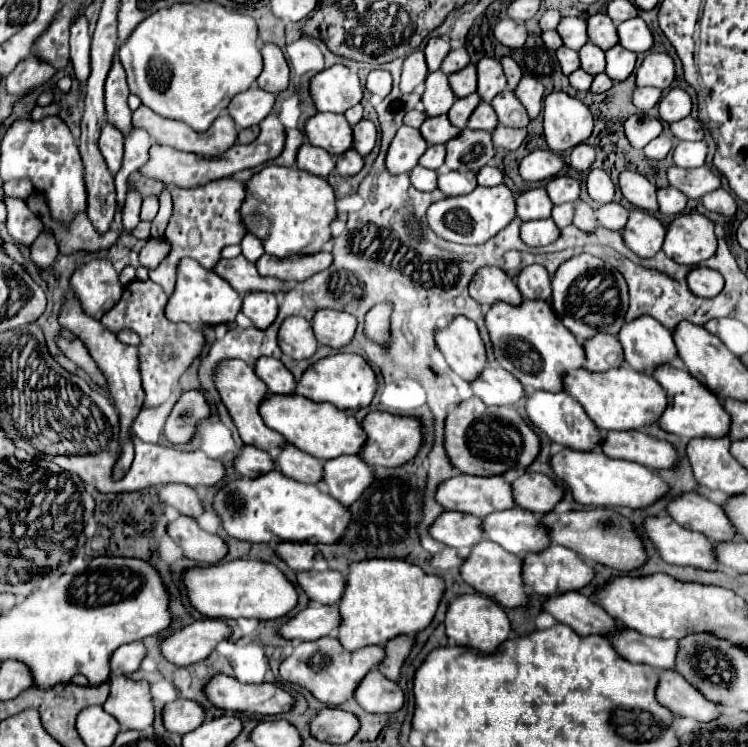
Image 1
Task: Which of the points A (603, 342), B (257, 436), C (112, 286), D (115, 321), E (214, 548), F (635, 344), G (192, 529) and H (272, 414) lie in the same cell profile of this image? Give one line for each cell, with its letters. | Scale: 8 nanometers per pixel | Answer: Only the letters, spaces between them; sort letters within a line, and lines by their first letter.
A
B
C
D
E G
F
H

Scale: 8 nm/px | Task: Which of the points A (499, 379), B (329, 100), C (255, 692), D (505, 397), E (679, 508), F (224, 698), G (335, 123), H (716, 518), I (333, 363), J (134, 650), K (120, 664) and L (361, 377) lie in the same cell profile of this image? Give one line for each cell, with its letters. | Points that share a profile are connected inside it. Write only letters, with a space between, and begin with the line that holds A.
A D
B
C F
E H
G
I L
J K

